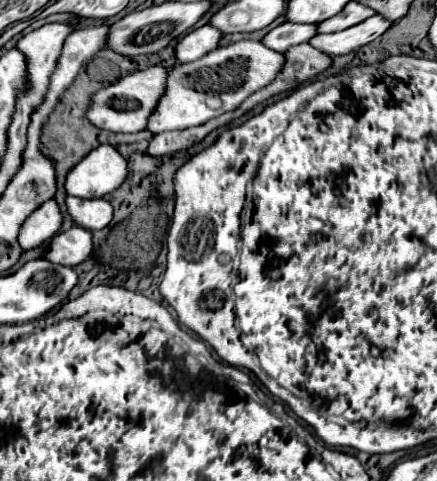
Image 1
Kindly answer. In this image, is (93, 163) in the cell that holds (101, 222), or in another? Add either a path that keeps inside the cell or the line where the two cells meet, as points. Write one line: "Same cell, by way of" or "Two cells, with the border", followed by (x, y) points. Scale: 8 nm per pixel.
Two cells, with the border (68, 195), (77, 196), (83, 199), (89, 199), (93, 197), (108, 198)

